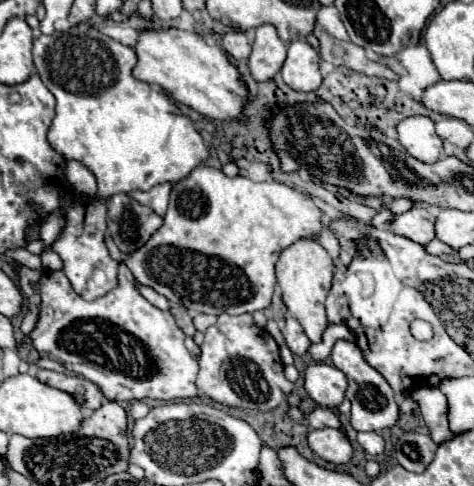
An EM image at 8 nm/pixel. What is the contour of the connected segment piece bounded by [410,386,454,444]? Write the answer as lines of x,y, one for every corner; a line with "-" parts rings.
422,386
414,392
410,392
410,396
418,402
422,418
430,430
430,438
436,444
442,444
444,440
452,440
454,432
448,428
448,404
446,404
446,396
432,386

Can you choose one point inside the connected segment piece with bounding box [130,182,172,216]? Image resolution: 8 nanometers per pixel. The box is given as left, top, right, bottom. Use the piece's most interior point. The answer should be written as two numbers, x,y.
156,198

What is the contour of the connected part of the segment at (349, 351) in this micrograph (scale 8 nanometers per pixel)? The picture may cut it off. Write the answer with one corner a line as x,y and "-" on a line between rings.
338,340
332,348
332,362
338,370
342,370
348,378
348,390
346,390
346,398
352,402
352,416
350,416
350,424
354,430
382,430
382,428
390,428
396,424
398,420
398,404
396,404
396,396
390,388
390,384
386,382
386,378
372,368
364,356
362,350
354,344
354,342
346,342
346,340

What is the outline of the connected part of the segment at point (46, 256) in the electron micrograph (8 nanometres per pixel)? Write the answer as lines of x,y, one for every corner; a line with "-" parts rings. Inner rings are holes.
54,250
42,252
40,258
42,258
42,264
44,264
46,270
60,270
62,268
62,260
60,260
60,256

